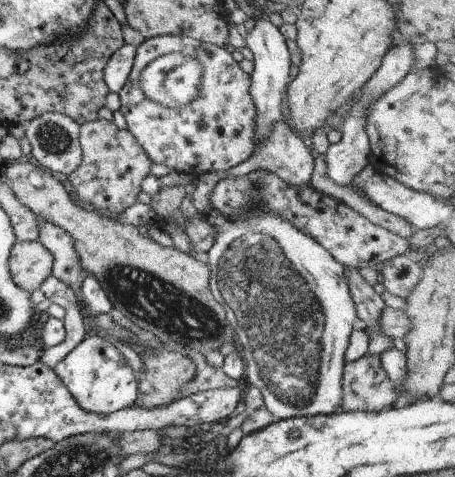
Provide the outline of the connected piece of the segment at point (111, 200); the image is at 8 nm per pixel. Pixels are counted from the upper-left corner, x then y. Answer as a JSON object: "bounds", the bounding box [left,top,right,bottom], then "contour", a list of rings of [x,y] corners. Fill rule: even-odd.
{"bounds":[64,117,151,214],"contour":[[[98,117],[79,125],[78,136],[82,157],[77,168],[64,176],[75,190],[78,200],[92,205],[103,214],[121,213],[137,203],[140,183],[149,174],[151,160],[131,133],[113,120]]]}

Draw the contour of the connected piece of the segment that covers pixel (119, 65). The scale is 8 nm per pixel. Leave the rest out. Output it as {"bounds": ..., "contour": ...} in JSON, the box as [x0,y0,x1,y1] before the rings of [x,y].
{"bounds":[103,45,135,93],"contour":[[[121,45],[105,63],[103,80],[109,91],[118,93],[125,84],[135,58],[135,46]]]}

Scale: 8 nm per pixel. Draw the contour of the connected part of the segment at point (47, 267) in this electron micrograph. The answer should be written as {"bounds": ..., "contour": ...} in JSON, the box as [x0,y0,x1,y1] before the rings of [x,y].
{"bounds":[9,240,53,293],"contour":[[[38,240],[15,241],[9,255],[9,274],[13,282],[32,293],[51,275],[53,256]]]}

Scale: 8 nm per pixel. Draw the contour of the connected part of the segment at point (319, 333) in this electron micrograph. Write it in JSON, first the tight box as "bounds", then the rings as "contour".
{"bounds":[202,209,357,421],"contour":[[[209,209],[202,214],[202,219],[209,222],[215,228],[215,244],[211,244],[207,253],[207,264],[209,264],[209,290],[213,298],[223,306],[226,318],[232,328],[235,330],[235,336],[242,344],[243,348],[238,357],[243,358],[245,362],[244,386],[254,386],[261,393],[264,406],[267,412],[272,414],[275,421],[285,420],[289,418],[327,416],[339,410],[341,404],[341,377],[344,365],[343,354],[348,345],[348,338],[353,328],[357,324],[356,310],[349,294],[349,284],[345,282],[345,270],[342,264],[333,258],[320,244],[317,244],[310,236],[307,236],[301,230],[297,230],[293,224],[289,224],[287,220],[279,218],[279,216],[271,216],[271,214],[257,214],[251,212],[247,218],[245,216],[237,216],[237,218],[229,218],[223,216],[215,209]]]}

